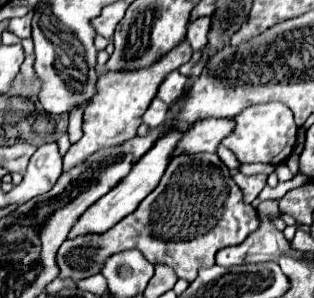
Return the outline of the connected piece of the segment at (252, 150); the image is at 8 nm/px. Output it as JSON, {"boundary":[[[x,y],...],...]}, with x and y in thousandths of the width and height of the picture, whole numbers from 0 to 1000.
{"boundary":[[[838,346],[806,352],[768,372],[755,393],[742,393],[755,426],[729,460],[710,466],[710,487],[736,500],[768,547],[857,547],[889,554],[908,547],[914,527],[933,513],[939,473],[946,473],[946,419],[933,406],[927,366],[901,346]]]}

